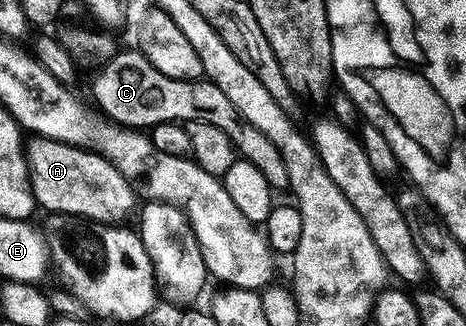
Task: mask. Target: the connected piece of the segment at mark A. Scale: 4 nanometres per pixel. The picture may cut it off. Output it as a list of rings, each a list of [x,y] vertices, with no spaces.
[[[31,137],[25,143],[26,166],[30,170],[30,187],[35,203],[50,214],[69,214],[71,218],[87,222],[122,224],[134,210],[134,190],[131,179],[120,173],[102,154],[81,146],[70,146],[51,138]]]

